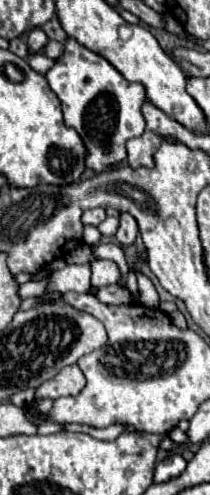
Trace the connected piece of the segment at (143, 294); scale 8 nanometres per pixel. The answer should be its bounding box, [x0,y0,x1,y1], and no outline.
[131,267,159,309]

